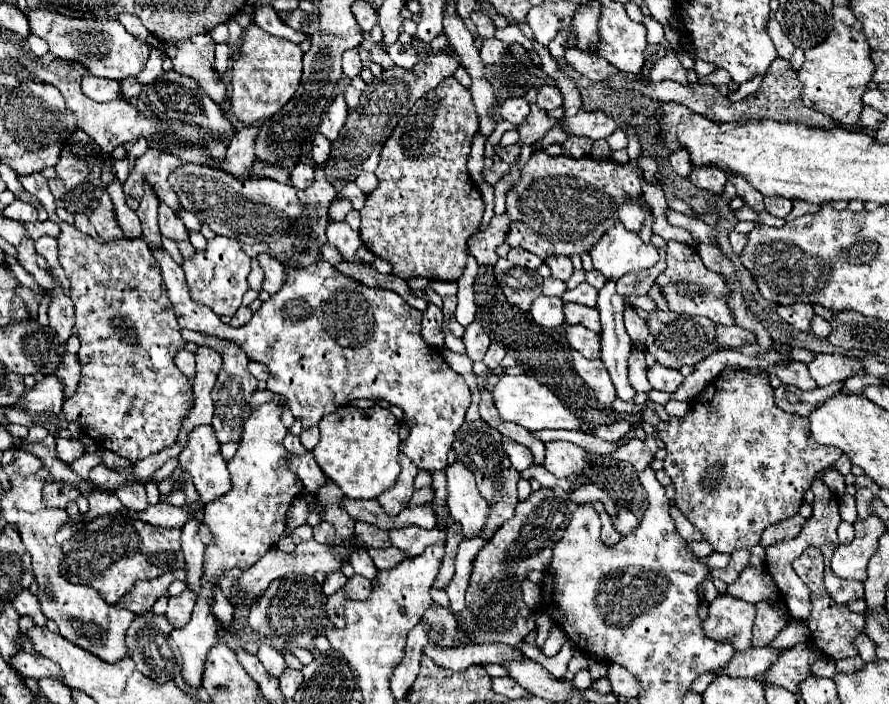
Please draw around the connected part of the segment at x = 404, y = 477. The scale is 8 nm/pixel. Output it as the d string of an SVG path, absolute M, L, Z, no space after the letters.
M403 453L399 455L399 465L401 465L401 473L395 481L395 485L387 491L383 491L383 495L377 497L377 501L381 503L383 509L387 509L389 513L399 513L407 507L415 487L413 487L413 481L417 477L417 467L415 463L411 463L411 459L407 459Z

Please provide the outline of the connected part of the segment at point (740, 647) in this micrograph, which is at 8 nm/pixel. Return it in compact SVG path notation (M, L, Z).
M717 595L709 605L709 617L703 621L703 631L711 639L727 639L737 651L749 651L751 627L755 619L755 603L735 599L733 595Z

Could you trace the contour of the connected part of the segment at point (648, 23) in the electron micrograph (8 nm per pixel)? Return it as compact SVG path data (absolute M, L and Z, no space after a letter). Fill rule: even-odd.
M644 17L643 24L646 27L646 38L648 44L663 44L666 47L666 44L669 44L665 39L664 29L662 25L655 18Z

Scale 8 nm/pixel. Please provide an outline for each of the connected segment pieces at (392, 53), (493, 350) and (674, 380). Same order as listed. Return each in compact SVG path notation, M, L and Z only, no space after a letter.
M399 41L393 43L393 45L387 49L387 53L389 53L389 57L393 59L395 65L405 67L405 69L411 69L411 67L419 61L415 49L413 49L411 45L404 45L403 43L399 43Z
M491 343L491 347L489 347L483 363L485 363L489 369L495 369L507 353L509 353L509 349L507 349L505 345L501 345L501 343Z
M655 363L647 371L647 377L649 377L649 383L653 385L653 389L667 391L667 393L675 393L679 389L679 385L683 383L683 375L679 373L679 369L669 369L659 363Z

